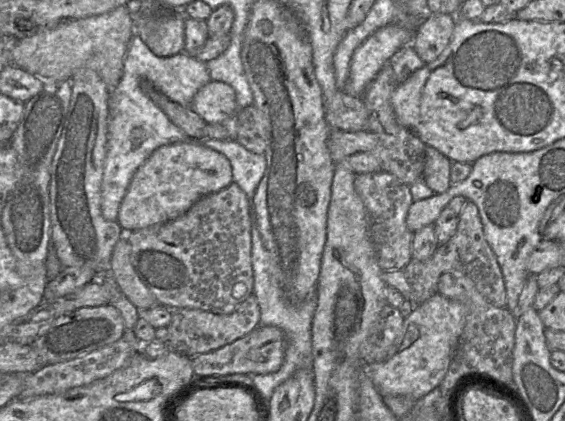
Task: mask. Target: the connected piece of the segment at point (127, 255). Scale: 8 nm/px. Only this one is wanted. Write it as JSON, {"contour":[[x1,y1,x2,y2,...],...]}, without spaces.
{"contour":[[123,236,116,243,110,263,110,275,139,310,148,310,158,305,156,297,138,277,131,260,131,245]]}

